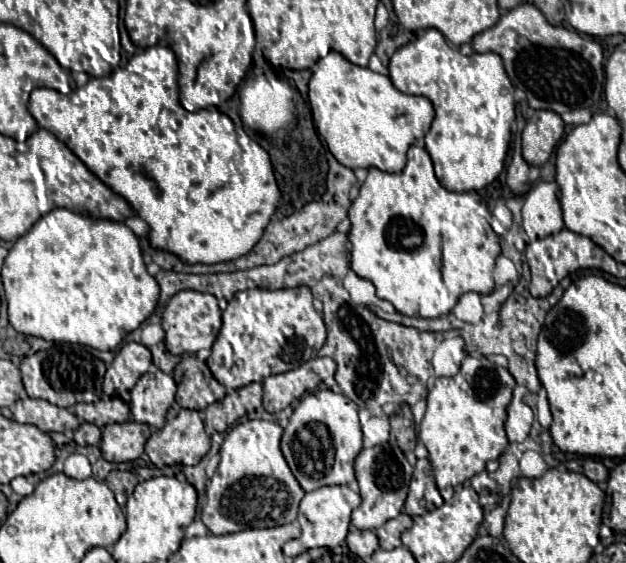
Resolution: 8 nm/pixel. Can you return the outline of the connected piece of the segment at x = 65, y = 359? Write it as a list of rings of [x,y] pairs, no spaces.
[[[57,343],[47,351],[29,355],[19,365],[21,379],[29,397],[45,399],[57,407],[73,407],[75,403],[95,403],[101,399],[101,383],[105,375],[105,363],[89,353],[89,347]]]

